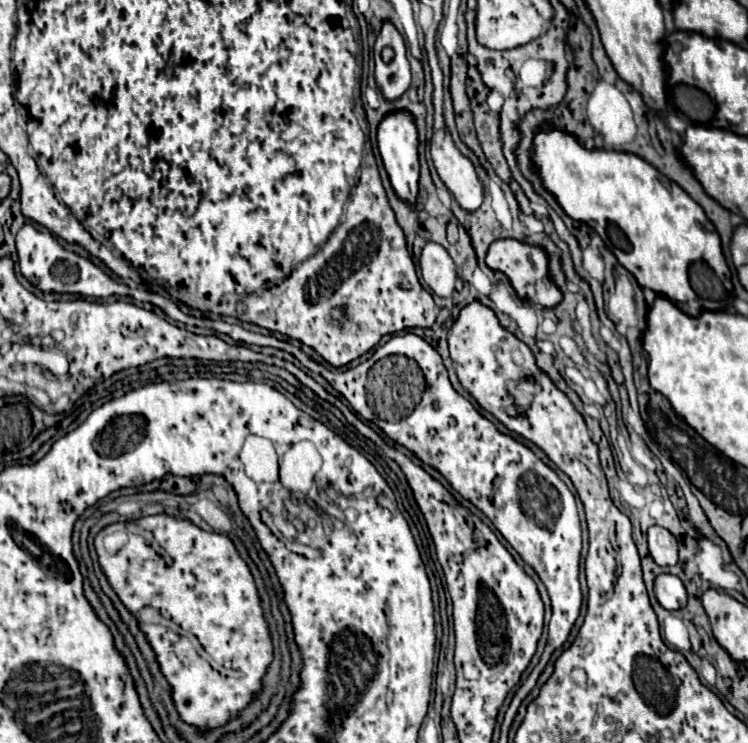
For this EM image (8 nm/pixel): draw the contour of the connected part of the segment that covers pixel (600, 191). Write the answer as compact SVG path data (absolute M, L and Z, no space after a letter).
M548 131L534 137L534 165L544 187L558 199L562 209L576 221L588 223L606 241L610 241L610 223L620 229L630 245L614 245L618 261L636 277L636 281L660 297L668 297L690 317L700 317L710 305L700 305L688 281L688 269L696 261L706 261L716 275L732 287L720 235L704 209L674 181L656 167L632 153L586 149L576 137Z

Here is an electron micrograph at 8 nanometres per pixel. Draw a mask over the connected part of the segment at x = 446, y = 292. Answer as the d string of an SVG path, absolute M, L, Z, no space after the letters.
M426 243L420 253L420 271L426 285L438 297L450 297L454 291L456 269L448 251L438 243Z

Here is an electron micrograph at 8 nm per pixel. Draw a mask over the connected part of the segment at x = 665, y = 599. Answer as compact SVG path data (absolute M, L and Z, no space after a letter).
M662 573L662 575L656 577L654 593L656 593L656 597L658 597L658 601L664 609L682 609L682 607L686 607L686 599L688 599L686 587L672 573Z

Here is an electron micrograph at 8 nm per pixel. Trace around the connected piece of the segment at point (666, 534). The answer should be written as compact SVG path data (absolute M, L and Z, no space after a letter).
M660 525L648 529L648 549L654 561L662 567L670 567L678 563L678 541L668 529Z

